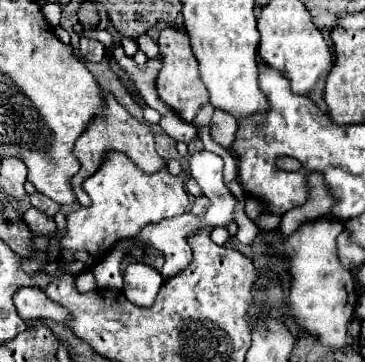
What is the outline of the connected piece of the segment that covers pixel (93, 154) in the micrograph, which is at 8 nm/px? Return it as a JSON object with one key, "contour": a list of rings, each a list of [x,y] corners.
{"contour":[[[102,93],[104,97],[104,107],[106,107],[106,113],[100,115],[100,117],[94,117],[86,131],[76,139],[76,145],[74,145],[74,155],[78,157],[80,161],[80,171],[70,179],[70,185],[74,189],[74,195],[76,195],[76,201],[82,205],[82,207],[88,207],[90,205],[90,199],[88,195],[82,191],[82,181],[86,177],[90,177],[102,163],[102,157],[106,151],[110,149],[118,149],[122,153],[126,153],[140,169],[144,169],[146,173],[156,173],[158,169],[164,167],[164,161],[158,157],[156,149],[154,149],[154,133],[150,131],[148,125],[142,125],[136,117],[132,117],[122,105],[118,105],[118,101],[114,99],[112,93]]]}

